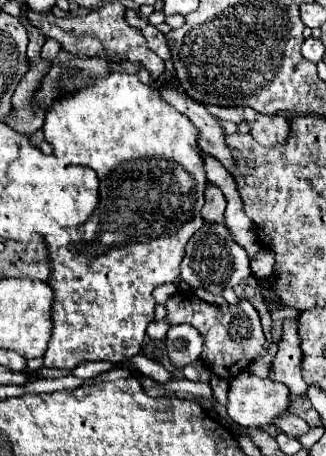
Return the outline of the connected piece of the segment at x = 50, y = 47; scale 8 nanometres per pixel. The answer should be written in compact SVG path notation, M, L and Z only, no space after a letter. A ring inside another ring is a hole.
M47 38L41 49L41 56L44 59L54 59L60 49L62 49L62 45L57 40Z

